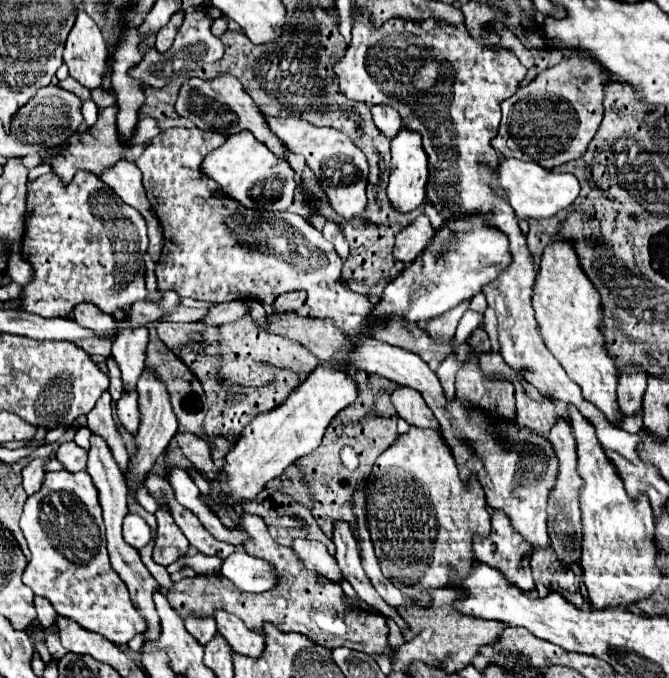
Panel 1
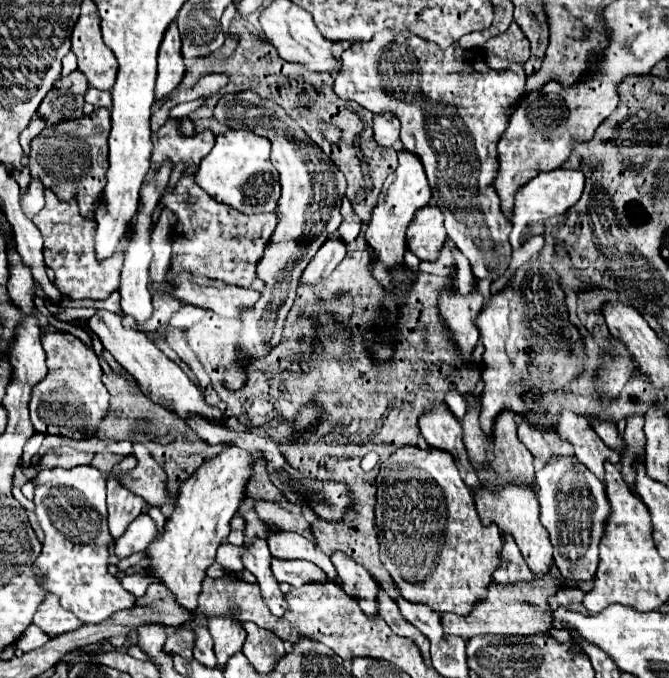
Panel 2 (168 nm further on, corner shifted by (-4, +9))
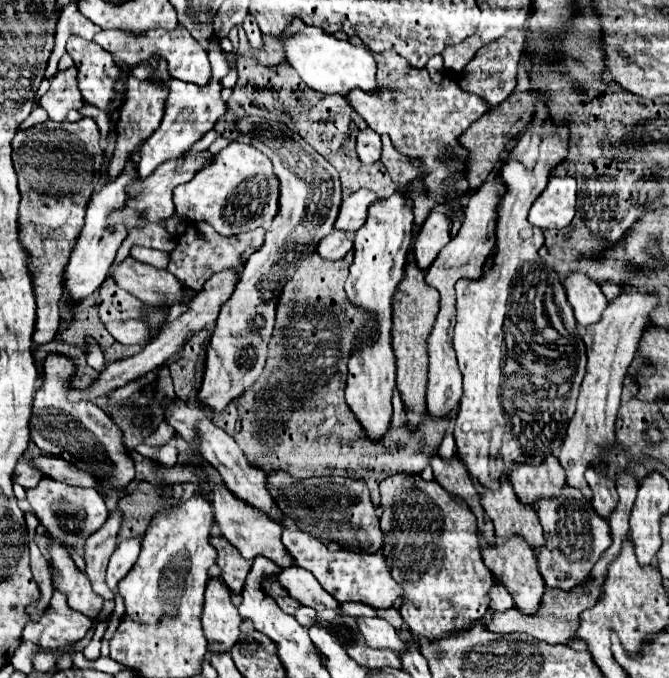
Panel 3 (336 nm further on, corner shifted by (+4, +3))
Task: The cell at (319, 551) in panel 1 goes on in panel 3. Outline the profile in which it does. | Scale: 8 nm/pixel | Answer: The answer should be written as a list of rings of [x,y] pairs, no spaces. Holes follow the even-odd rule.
[[[357,618],[359,632],[371,648],[387,648],[401,654],[405,644],[397,638],[397,630],[383,618]]]

